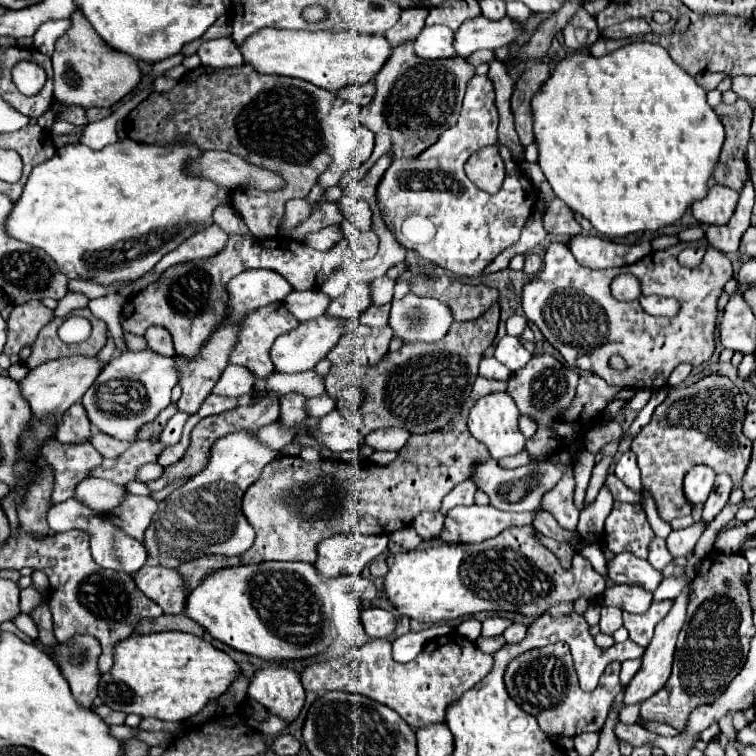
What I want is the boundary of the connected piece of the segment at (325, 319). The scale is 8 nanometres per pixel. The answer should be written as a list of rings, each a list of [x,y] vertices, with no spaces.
[[[326,314],[302,322],[298,328],[292,332],[280,336],[274,346],[270,348],[270,358],[276,366],[278,372],[302,372],[302,370],[312,370],[318,360],[322,360],[338,342],[338,338],[344,334],[346,320],[342,318],[330,318]]]

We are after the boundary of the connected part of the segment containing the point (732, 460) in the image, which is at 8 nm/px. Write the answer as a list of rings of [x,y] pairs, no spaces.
[[[710,374],[688,388],[670,388],[666,400],[654,410],[650,424],[640,430],[630,448],[638,456],[642,486],[652,492],[664,522],[692,512],[682,490],[682,480],[696,464],[708,464],[716,472],[728,472],[736,486],[740,486],[752,450],[752,440],[742,434],[744,414],[742,394],[726,376]]]

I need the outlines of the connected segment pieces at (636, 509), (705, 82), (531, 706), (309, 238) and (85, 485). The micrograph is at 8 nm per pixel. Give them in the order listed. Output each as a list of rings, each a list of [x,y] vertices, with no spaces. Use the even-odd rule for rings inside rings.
[[[616,500],[612,512],[606,518],[600,544],[615,555],[626,550],[634,553],[634,556],[646,558],[652,538],[654,532],[646,520],[642,506]]]
[[[706,72],[706,74],[698,74],[696,76],[696,82],[704,88],[704,90],[714,90],[726,76],[724,74],[712,74],[712,72]]]
[[[558,642],[544,648],[528,650],[516,660],[512,660],[506,668],[504,682],[508,686],[510,698],[524,708],[524,712],[532,714],[546,734],[556,736],[576,736],[580,732],[600,732],[604,720],[608,716],[608,708],[612,700],[622,692],[620,680],[620,662],[612,662],[606,666],[606,672],[600,678],[600,684],[594,692],[580,690],[578,676],[572,664],[572,654],[568,644]]]
[[[328,226],[328,228],[320,230],[318,234],[306,234],[300,242],[304,242],[306,246],[312,246],[312,248],[318,248],[318,250],[328,250],[328,248],[332,248],[340,238],[342,238],[340,228],[338,228],[338,226]]]
[[[86,478],[78,484],[74,498],[84,500],[84,504],[96,512],[112,512],[122,504],[126,492],[126,486],[102,478]]]

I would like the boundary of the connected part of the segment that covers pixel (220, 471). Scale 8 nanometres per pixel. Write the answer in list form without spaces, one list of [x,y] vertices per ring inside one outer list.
[[[234,432],[232,436],[220,438],[212,446],[212,456],[210,456],[208,466],[200,474],[196,474],[186,486],[174,490],[166,500],[158,502],[158,512],[154,514],[154,520],[150,528],[146,530],[144,544],[146,544],[148,556],[154,558],[162,566],[178,568],[180,564],[194,560],[196,556],[204,556],[204,554],[224,554],[224,556],[244,554],[252,546],[256,534],[254,528],[248,524],[246,516],[242,514],[242,496],[246,488],[260,476],[262,468],[278,456],[280,452],[274,452],[262,446],[256,440],[256,434],[250,434],[250,432]]]

